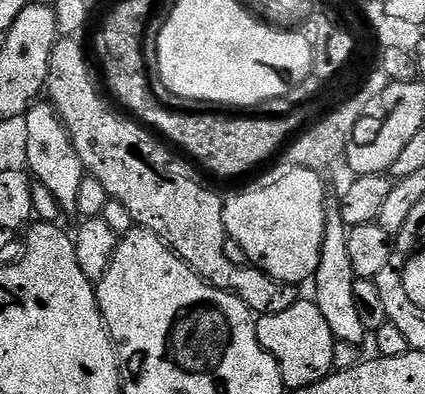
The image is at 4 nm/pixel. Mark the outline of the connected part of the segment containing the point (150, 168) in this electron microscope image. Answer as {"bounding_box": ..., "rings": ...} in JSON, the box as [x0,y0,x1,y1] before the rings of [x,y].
{"bounding_box":[46,38,298,317],"rings":[[[76,38],[57,39],[48,63],[46,96],[56,109],[57,115],[64,121],[64,126],[74,142],[74,150],[78,150],[82,158],[85,173],[98,178],[98,182],[106,186],[106,194],[110,200],[122,202],[122,206],[130,210],[133,225],[148,228],[154,234],[158,234],[158,238],[164,240],[175,252],[176,257],[186,262],[186,266],[190,266],[190,270],[194,270],[194,274],[201,276],[211,288],[238,297],[257,317],[282,314],[282,310],[290,310],[290,306],[294,306],[298,299],[297,285],[284,284],[281,280],[270,278],[255,266],[239,268],[234,266],[234,262],[226,259],[224,243],[228,241],[228,231],[224,225],[222,196],[211,192],[206,185],[199,184],[194,177],[187,176],[184,173],[184,164],[179,160],[181,157],[175,151],[168,152],[169,145],[157,139],[143,123],[121,114],[115,107],[108,108],[109,101],[100,97],[100,92],[96,89],[96,80],[92,77],[92,68],[88,65],[88,56],[78,41]]]}

